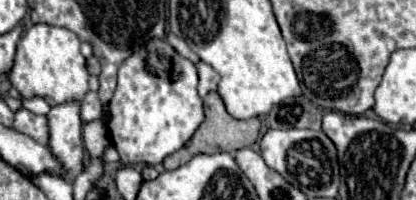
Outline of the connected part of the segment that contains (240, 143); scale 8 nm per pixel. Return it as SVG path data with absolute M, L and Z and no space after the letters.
M209 93L205 97L205 121L201 123L201 127L195 131L193 139L177 153L169 155L163 165L167 171L171 169L177 169L181 167L187 159L191 159L193 155L199 155L199 153L221 153L221 151L227 151L227 153L233 153L233 151L239 151L243 147L251 147L257 137L259 137L259 129L261 129L261 121L257 117L249 119L249 121L239 121L239 119L233 119L227 111L225 111L225 105L219 97L219 93Z

